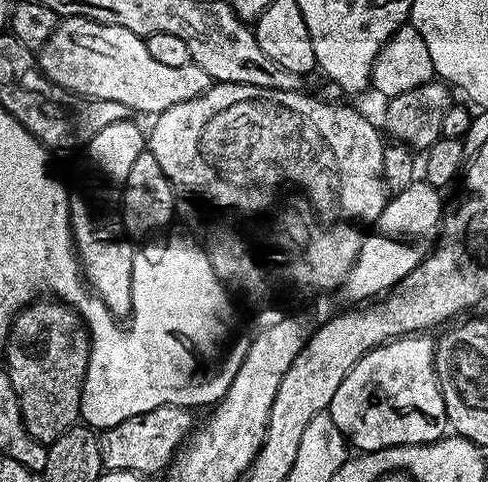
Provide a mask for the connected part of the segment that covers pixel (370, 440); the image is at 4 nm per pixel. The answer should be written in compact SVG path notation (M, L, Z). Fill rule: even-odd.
M428 335L398 337L370 350L342 379L342 387L334 391L334 399L326 412L344 432L345 438L357 450L372 453L391 445L429 445L449 432L446 403L442 399L440 380L436 377L436 341Z

